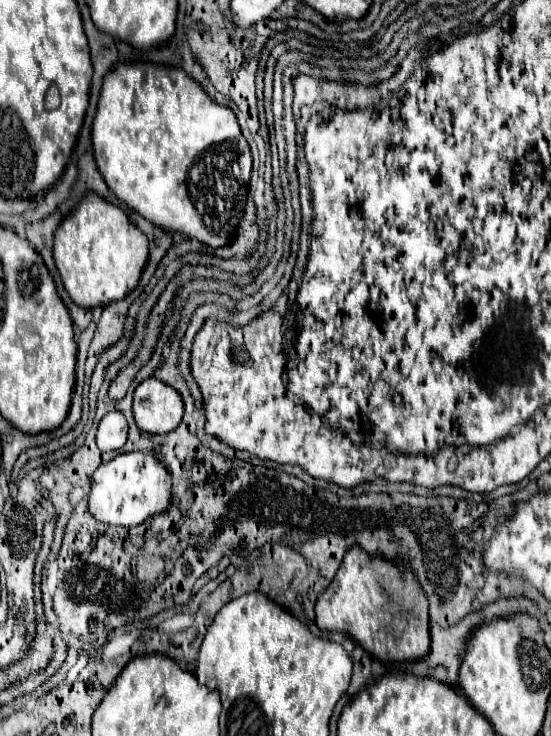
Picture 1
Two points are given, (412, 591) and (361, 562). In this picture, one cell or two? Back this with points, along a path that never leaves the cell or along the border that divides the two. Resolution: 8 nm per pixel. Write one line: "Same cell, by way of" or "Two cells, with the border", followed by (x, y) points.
Same cell, by way of (384, 583)

